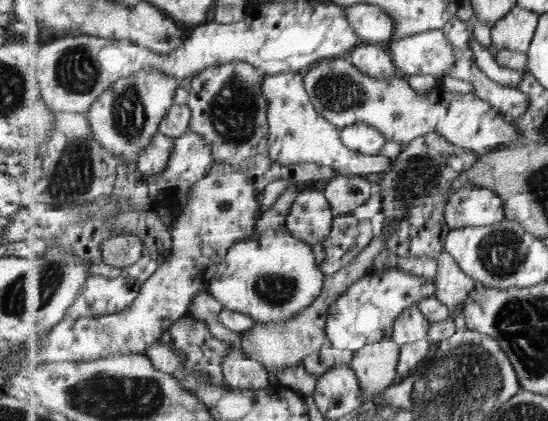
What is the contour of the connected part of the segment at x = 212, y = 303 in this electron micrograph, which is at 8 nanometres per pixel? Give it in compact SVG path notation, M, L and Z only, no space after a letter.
M205 288L197 294L197 298L191 304L190 314L197 319L206 321L212 333L218 340L229 342L232 345L239 345L242 333L235 333L221 325L219 315L222 314L221 302L211 294L211 290Z

